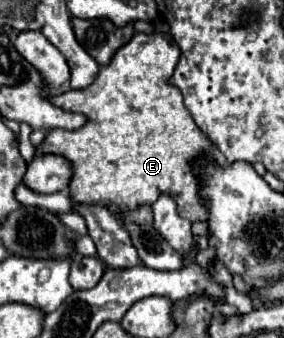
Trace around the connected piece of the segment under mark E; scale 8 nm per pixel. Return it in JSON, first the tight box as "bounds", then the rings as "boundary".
{"bounds":[37,32,213,222],"boundary":[[[137,32],[137,34],[131,38],[129,44],[125,44],[125,46],[121,46],[121,48],[117,50],[117,54],[113,56],[111,64],[107,64],[107,66],[103,66],[103,68],[99,70],[97,78],[95,78],[95,82],[93,82],[91,86],[87,86],[87,88],[83,88],[83,90],[69,90],[69,92],[65,92],[65,94],[59,94],[59,96],[53,96],[53,98],[51,98],[51,100],[53,100],[57,106],[61,106],[63,110],[79,112],[79,114],[85,114],[85,116],[87,116],[87,124],[85,124],[83,128],[75,130],[75,132],[69,132],[69,130],[51,130],[51,132],[47,134],[47,138],[43,140],[43,144],[39,146],[39,150],[37,150],[37,154],[47,154],[47,152],[51,152],[51,154],[61,154],[61,156],[65,156],[67,160],[73,162],[73,178],[71,178],[69,190],[71,190],[71,198],[73,198],[75,202],[79,202],[79,204],[119,204],[119,208],[121,208],[123,212],[127,212],[127,210],[137,208],[139,204],[153,204],[153,202],[159,198],[159,194],[169,192],[169,194],[175,196],[177,206],[179,206],[179,214],[181,214],[183,218],[189,218],[191,222],[207,222],[209,210],[205,208],[205,200],[199,196],[201,180],[197,180],[197,172],[195,172],[193,162],[195,162],[197,158],[213,158],[213,144],[211,144],[211,140],[209,140],[203,132],[199,132],[197,124],[193,122],[191,114],[187,112],[187,108],[185,108],[185,104],[183,104],[181,90],[179,90],[177,86],[171,86],[171,84],[169,84],[169,78],[173,76],[173,70],[175,70],[179,58],[181,58],[181,50],[177,48],[175,40],[173,40],[169,34],[155,34],[155,32],[153,32],[153,34],[141,34],[141,32]]]}

